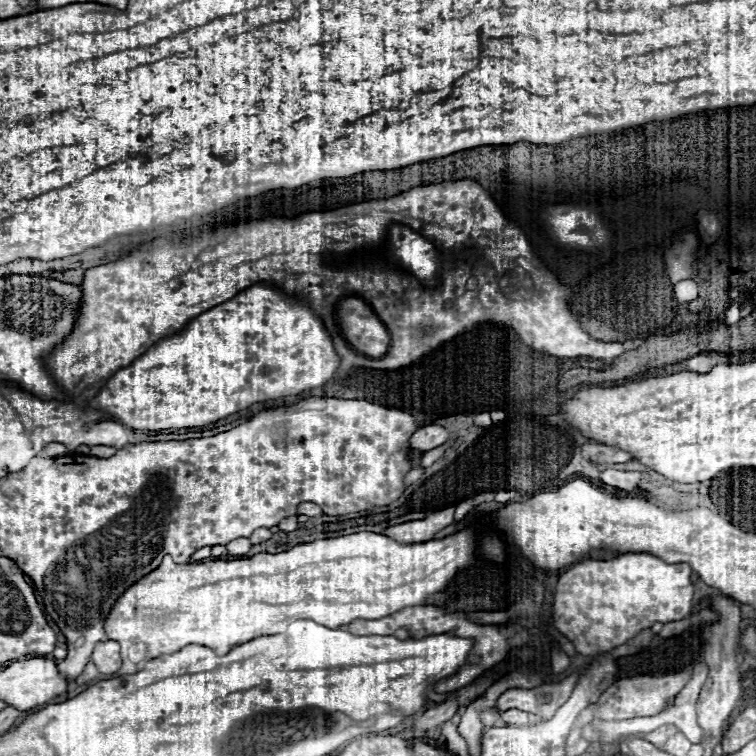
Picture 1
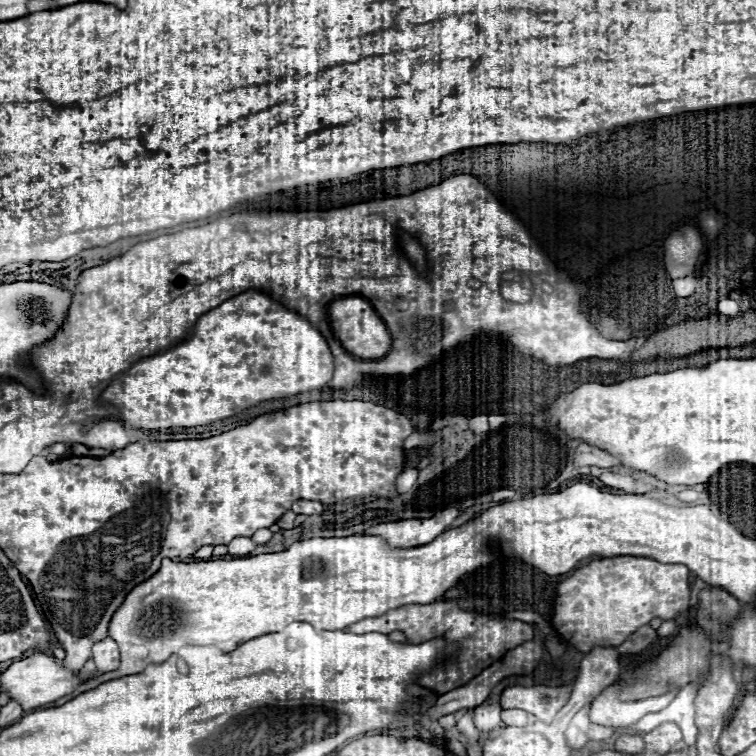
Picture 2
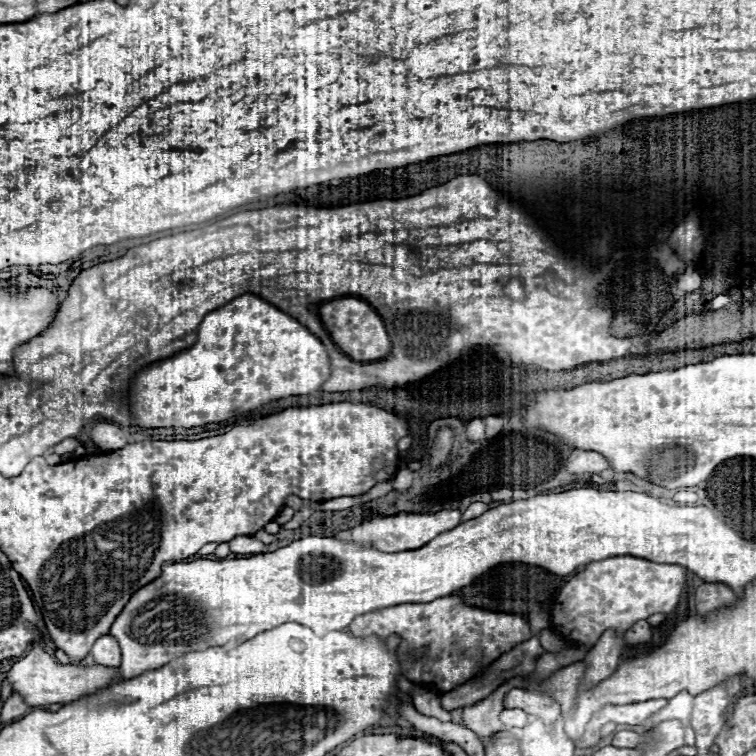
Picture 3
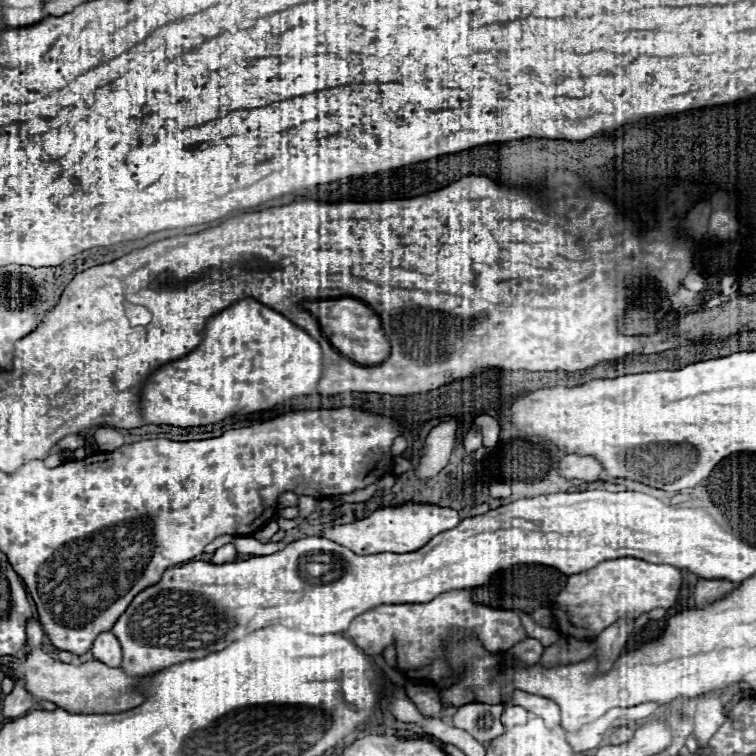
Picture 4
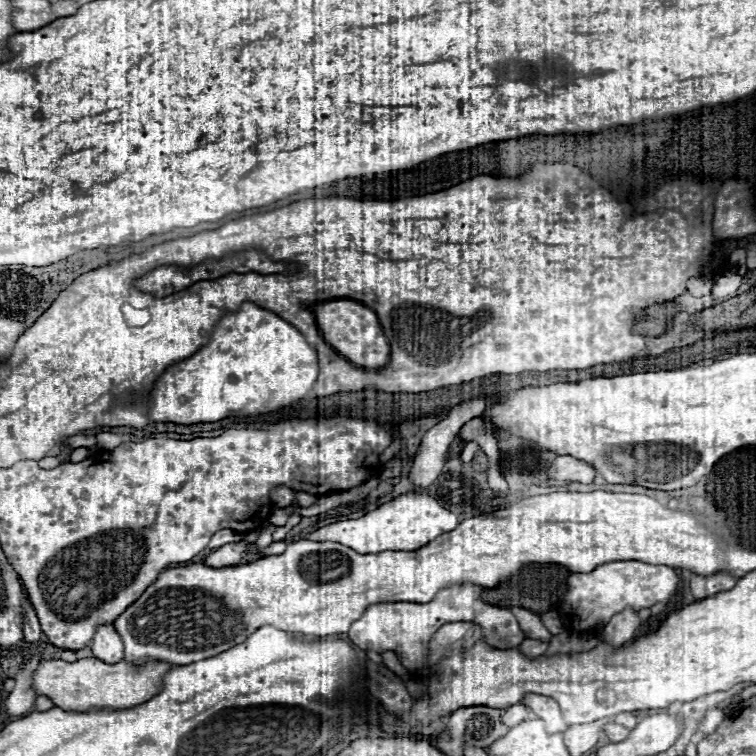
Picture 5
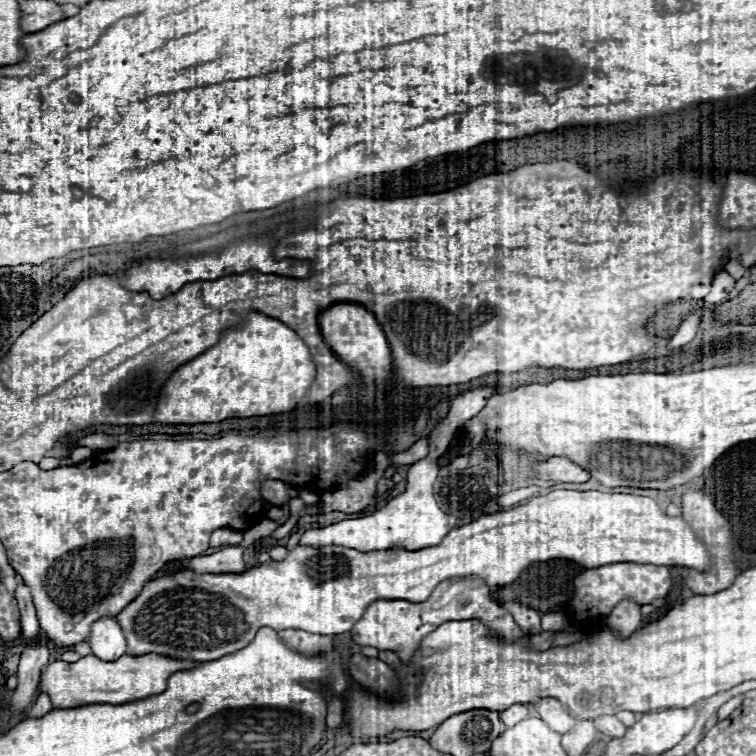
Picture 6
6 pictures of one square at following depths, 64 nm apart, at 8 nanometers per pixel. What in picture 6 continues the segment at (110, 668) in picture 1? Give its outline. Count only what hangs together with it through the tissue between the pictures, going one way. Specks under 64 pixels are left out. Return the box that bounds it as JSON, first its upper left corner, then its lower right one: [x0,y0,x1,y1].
[88,616,126,660]

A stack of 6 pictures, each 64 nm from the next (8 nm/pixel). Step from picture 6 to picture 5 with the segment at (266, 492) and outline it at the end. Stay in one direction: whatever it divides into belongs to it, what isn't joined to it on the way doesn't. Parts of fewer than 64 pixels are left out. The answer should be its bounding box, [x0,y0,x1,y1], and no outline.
[270,486,294,508]

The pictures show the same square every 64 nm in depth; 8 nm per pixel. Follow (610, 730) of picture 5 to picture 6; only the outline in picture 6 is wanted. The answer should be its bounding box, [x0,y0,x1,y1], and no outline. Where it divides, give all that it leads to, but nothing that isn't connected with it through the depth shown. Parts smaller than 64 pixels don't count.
[594,714,626,738]

